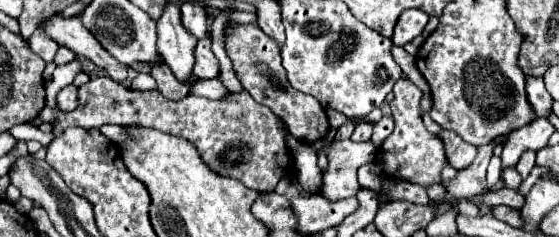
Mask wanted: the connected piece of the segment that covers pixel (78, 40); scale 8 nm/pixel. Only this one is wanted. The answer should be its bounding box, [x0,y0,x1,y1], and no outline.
[46,16,128,82]

